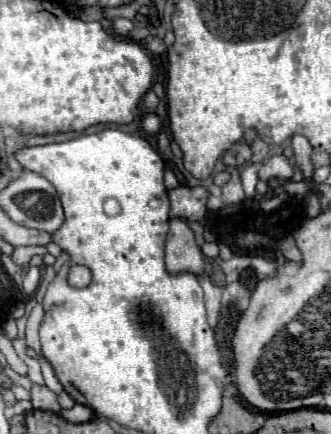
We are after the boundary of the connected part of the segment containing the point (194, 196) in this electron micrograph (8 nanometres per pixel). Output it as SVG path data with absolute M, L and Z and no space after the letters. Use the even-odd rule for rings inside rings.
M180 185L172 191L168 191L172 209L170 217L182 217L186 221L200 221L206 215L206 203L210 197L210 191L206 187L186 187Z

